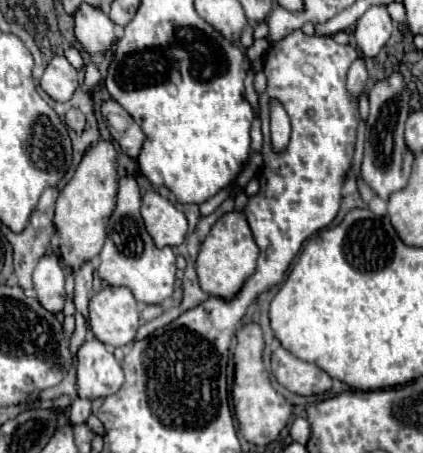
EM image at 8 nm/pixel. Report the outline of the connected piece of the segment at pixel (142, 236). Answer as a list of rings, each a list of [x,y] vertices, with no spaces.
[[[119,176],[119,192],[117,192],[117,206],[113,210],[113,214],[109,216],[107,222],[107,240],[103,244],[103,250],[99,254],[101,264],[97,268],[97,274],[109,282],[111,286],[127,286],[137,302],[143,304],[161,304],[167,296],[173,294],[173,284],[175,284],[175,250],[171,246],[165,248],[157,248],[143,224],[141,218],[141,194],[139,194],[139,184],[135,180],[135,176]]]

